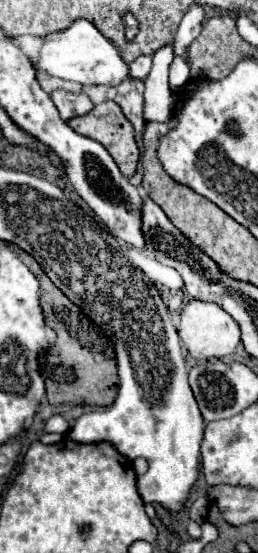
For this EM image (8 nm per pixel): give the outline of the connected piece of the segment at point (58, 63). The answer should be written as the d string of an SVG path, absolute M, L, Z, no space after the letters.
M78 19L68 29L44 37L42 49L38 53L36 69L48 77L58 77L64 81L74 81L80 85L118 85L128 77L128 65L120 57L120 51L86 19Z

